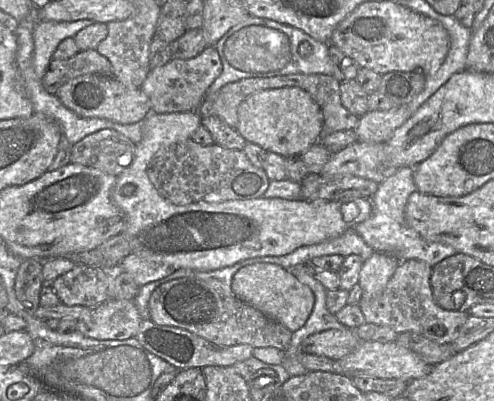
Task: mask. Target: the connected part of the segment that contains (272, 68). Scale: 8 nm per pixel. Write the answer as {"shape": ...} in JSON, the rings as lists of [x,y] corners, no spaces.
{"shape":[[[249,16],[232,27],[213,46],[219,53],[223,70],[209,87],[207,95],[213,95],[226,84],[244,78],[267,78],[289,74],[333,75],[329,45],[288,24]]]}

